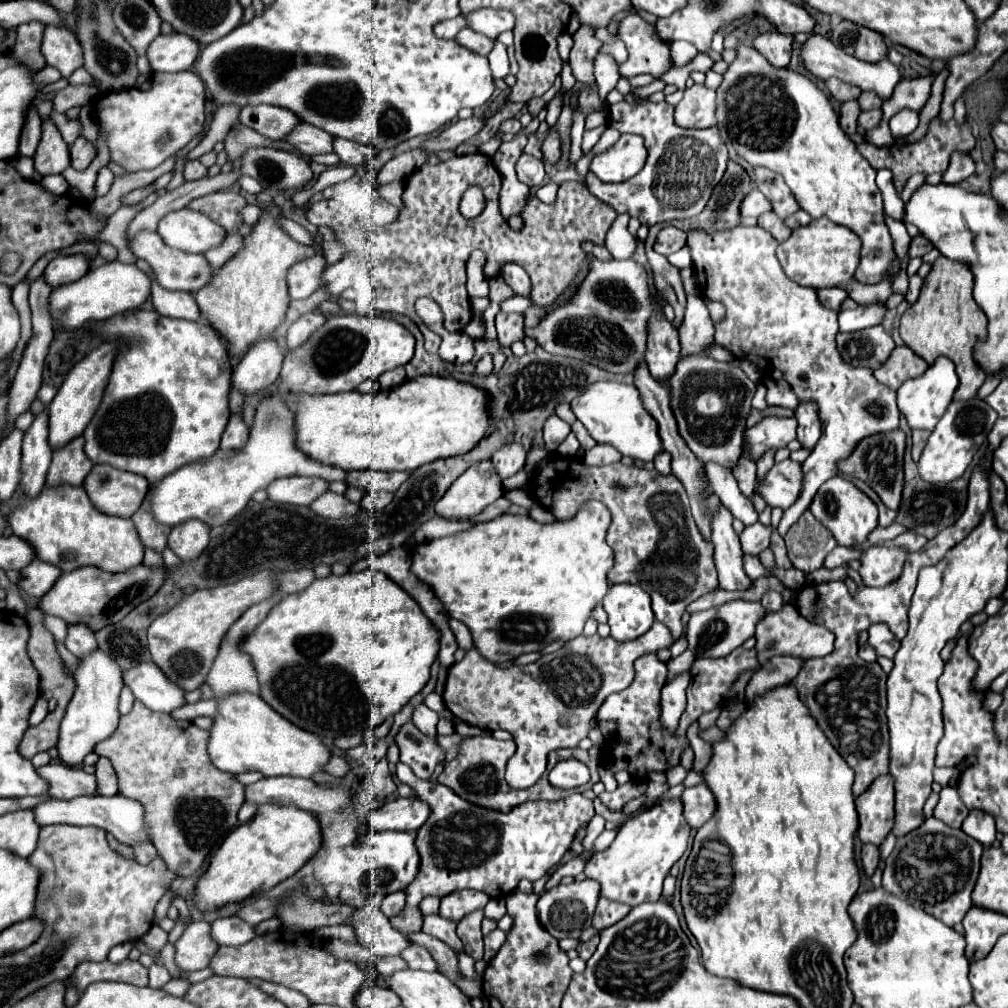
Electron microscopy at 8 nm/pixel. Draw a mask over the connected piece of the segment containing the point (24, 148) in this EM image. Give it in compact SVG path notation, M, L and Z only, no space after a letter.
M35 108L29 110L27 114L27 122L21 134L21 142L19 142L19 154L21 156L33 156L37 150L37 144L41 140L41 118L37 114Z

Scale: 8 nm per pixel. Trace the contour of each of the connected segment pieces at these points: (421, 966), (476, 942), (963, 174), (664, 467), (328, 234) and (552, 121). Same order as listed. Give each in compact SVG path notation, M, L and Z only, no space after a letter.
M409 944L403 952L401 952L401 958L407 962L409 968L413 970L425 970L425 972L437 972L437 964L435 960L429 956L429 952L423 948L423 946L417 946L417 944Z
M473 912L457 924L457 936L465 944L465 952L475 960L483 960L483 934L481 934L483 912Z
M955 152L949 168L945 170L945 174L943 174L943 178L941 178L941 182L955 186L955 184L967 180L967 178L973 174L973 170L975 170L975 164L973 164L971 156L961 156L961 154Z
M661 452L659 456L657 456L657 460L653 460L653 464L655 464L655 470L659 472L659 474L671 474L671 454L669 452Z
M321 226L319 234L323 236L323 246L321 246L323 256L327 260L327 266L331 266L345 256L345 248L343 248L343 244L339 244L339 240L335 238L335 232L329 226Z
M556 94L554 99L550 100L547 105L546 122L550 127L554 126L559 118L564 101L560 94Z

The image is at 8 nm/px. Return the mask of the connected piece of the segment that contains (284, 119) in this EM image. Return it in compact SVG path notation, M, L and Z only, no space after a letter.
M261 104L243 108L239 114L239 122L271 140L283 140L299 124L299 118L285 108L273 108L269 104Z

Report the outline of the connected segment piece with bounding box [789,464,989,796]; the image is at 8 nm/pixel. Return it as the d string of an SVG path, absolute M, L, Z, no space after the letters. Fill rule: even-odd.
M977 464L969 480L969 500L961 518L953 526L941 530L937 538L929 540L921 552L909 554L903 572L897 580L893 580L883 588L863 586L857 590L855 598L849 596L845 582L805 584L795 598L795 606L803 618L821 624L835 634L835 650L829 656L805 660L805 666L789 684L797 688L799 700L805 702L805 706L809 708L809 712L813 714L815 722L829 738L833 748L855 770L853 796L865 792L877 776L889 770L889 728L885 716L887 674L881 670L879 664L867 664L857 656L857 636L869 626L883 622L889 626L889 630L898 640L902 640L909 628L907 612L917 584L917 572L923 566L937 564L949 548L959 544L981 522L987 508L989 508L989 474L985 474L985 468ZM841 676L849 676L849 678L841 678Z

